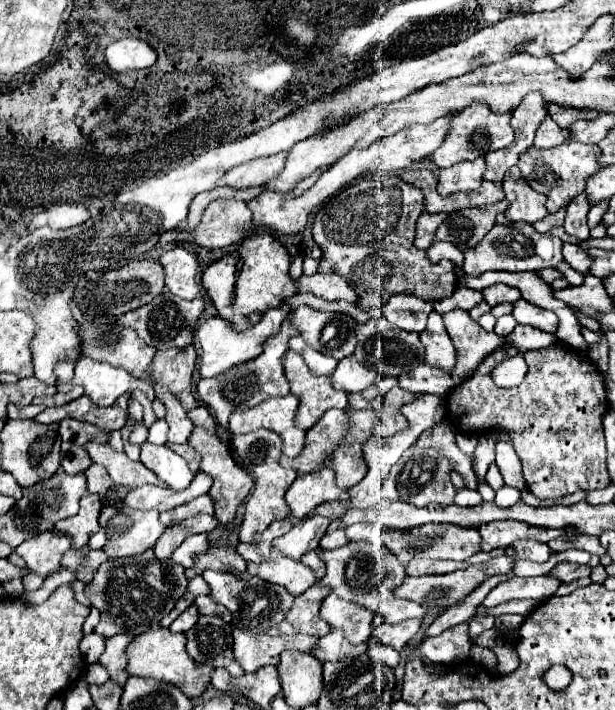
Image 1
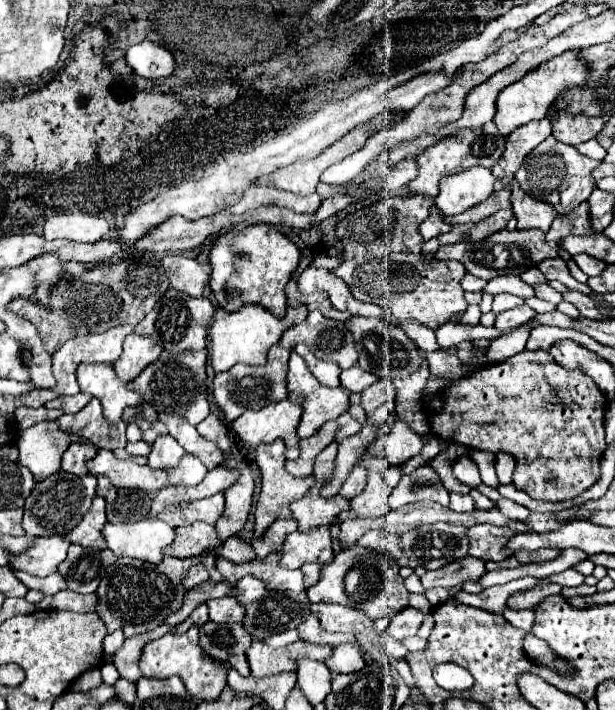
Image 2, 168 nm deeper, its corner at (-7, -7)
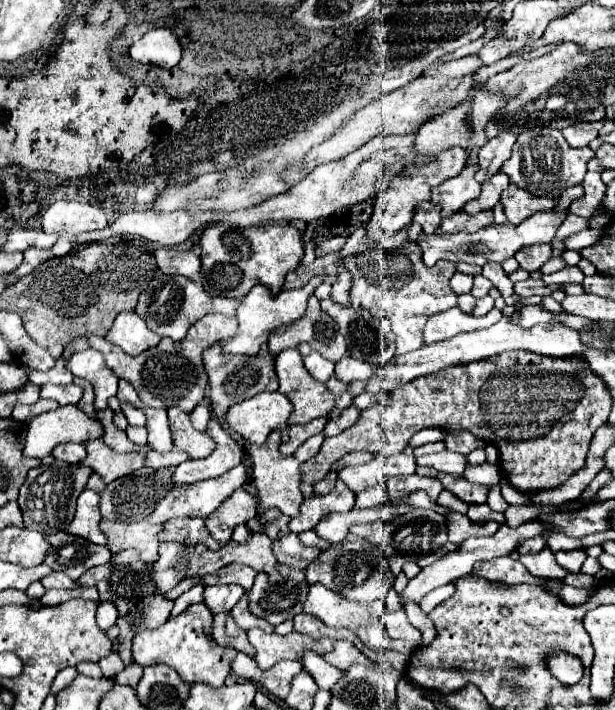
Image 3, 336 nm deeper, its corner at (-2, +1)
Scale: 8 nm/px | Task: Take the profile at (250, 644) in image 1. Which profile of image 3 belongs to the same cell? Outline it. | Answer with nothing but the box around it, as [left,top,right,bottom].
[247,628,333,670]

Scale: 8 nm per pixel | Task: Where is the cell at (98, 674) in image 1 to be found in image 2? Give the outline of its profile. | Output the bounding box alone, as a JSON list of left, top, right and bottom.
[100,664,120,684]

